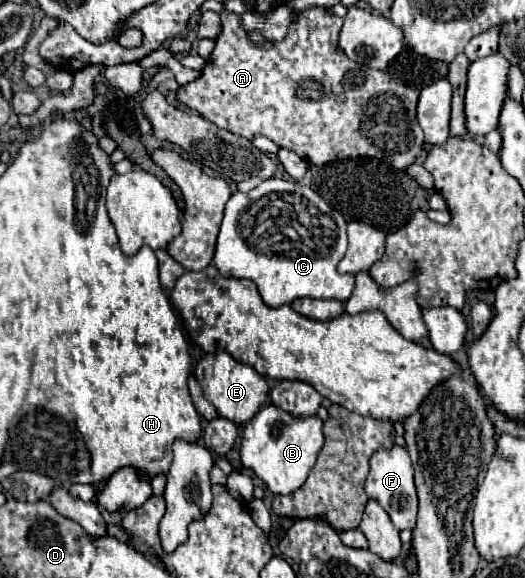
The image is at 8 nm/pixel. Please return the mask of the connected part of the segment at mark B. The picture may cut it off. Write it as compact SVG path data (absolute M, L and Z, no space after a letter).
M267 404L243 428L241 464L255 470L273 494L289 494L307 480L323 448L323 422L319 416L295 418L289 412Z

